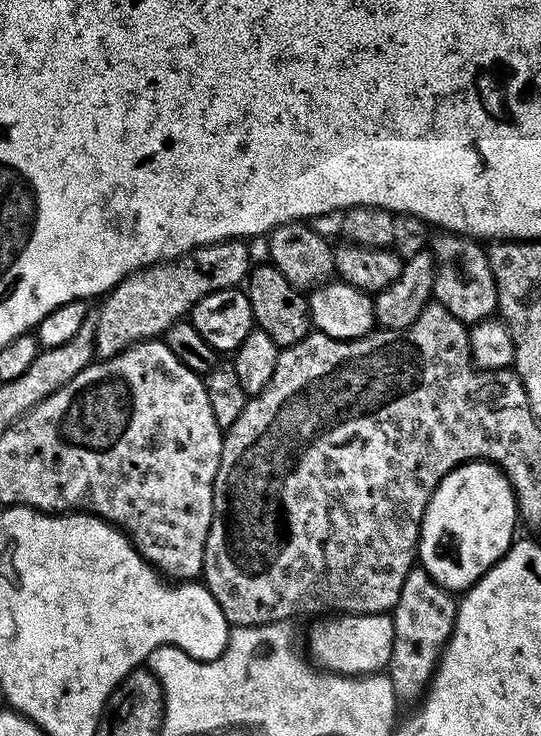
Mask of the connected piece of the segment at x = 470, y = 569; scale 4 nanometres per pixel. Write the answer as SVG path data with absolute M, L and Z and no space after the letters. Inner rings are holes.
M477 462L456 468L445 478L428 503L424 525L420 531L419 563L432 575L436 584L453 594L464 594L476 587L496 565L512 551L516 540L516 523L522 520L522 504L516 501L517 489L495 464Z

